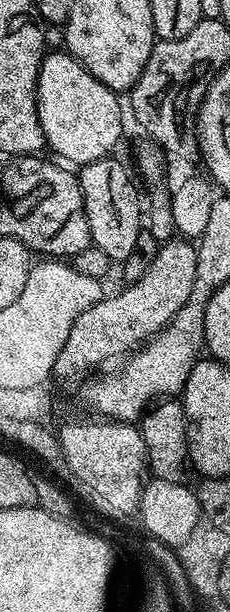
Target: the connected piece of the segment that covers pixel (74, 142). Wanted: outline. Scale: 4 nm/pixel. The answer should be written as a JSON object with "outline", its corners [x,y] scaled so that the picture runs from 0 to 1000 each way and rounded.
{"outline":[[[217,82],[187,90],[183,113],[165,116],[165,191],[213,247],[226,245],[243,253],[309,261],[326,271],[465,260],[530,222],[530,176],[513,172],[513,163],[517,152],[400,127],[400,121],[383,121],[357,103],[300,85]]]}

